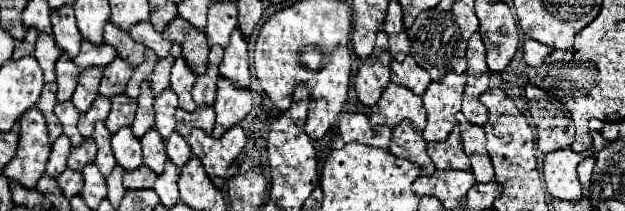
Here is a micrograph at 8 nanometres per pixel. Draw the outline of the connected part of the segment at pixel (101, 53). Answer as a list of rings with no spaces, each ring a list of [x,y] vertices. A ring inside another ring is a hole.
[[[83,40],[79,56],[75,56],[75,64],[79,68],[89,68],[89,66],[103,66],[109,64],[117,56],[117,50],[111,48],[109,44],[91,44],[89,40]]]

